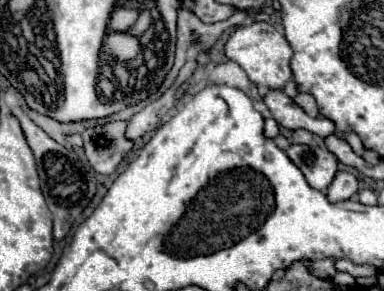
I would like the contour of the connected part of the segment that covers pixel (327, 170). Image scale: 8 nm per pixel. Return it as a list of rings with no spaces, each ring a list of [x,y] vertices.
[[[292,143],[286,149],[286,155],[304,173],[308,185],[318,191],[326,191],[338,171],[338,161],[326,147]]]

